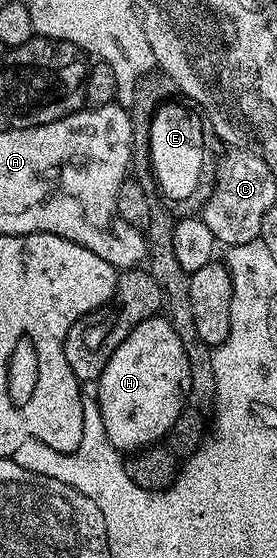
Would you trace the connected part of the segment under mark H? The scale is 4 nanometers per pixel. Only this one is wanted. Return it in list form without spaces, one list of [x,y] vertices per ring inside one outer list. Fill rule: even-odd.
[[[154,317],[135,325],[127,333],[127,341],[111,353],[111,361],[107,361],[95,390],[107,441],[118,453],[136,453],[160,444],[186,410],[190,394],[187,353],[168,320]]]

